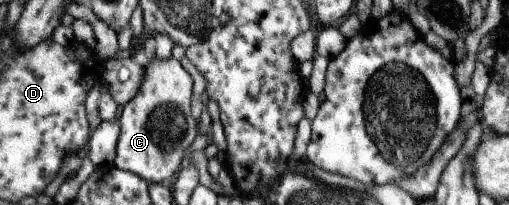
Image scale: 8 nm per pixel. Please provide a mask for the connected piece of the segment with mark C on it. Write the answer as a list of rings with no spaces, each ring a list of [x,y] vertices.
[[[171,57],[151,60],[144,68],[138,92],[121,108],[119,137],[111,165],[139,176],[147,184],[167,183],[196,136],[195,122],[190,114],[193,80]]]

